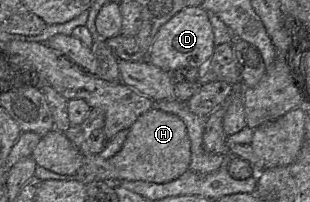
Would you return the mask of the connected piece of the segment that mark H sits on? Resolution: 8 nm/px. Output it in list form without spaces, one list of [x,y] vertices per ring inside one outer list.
[[[152,108],[143,113],[129,128],[120,151],[109,159],[99,154],[83,156],[83,165],[78,177],[101,181],[145,181],[166,183],[177,179],[191,162],[190,139],[184,122],[175,114]]]

